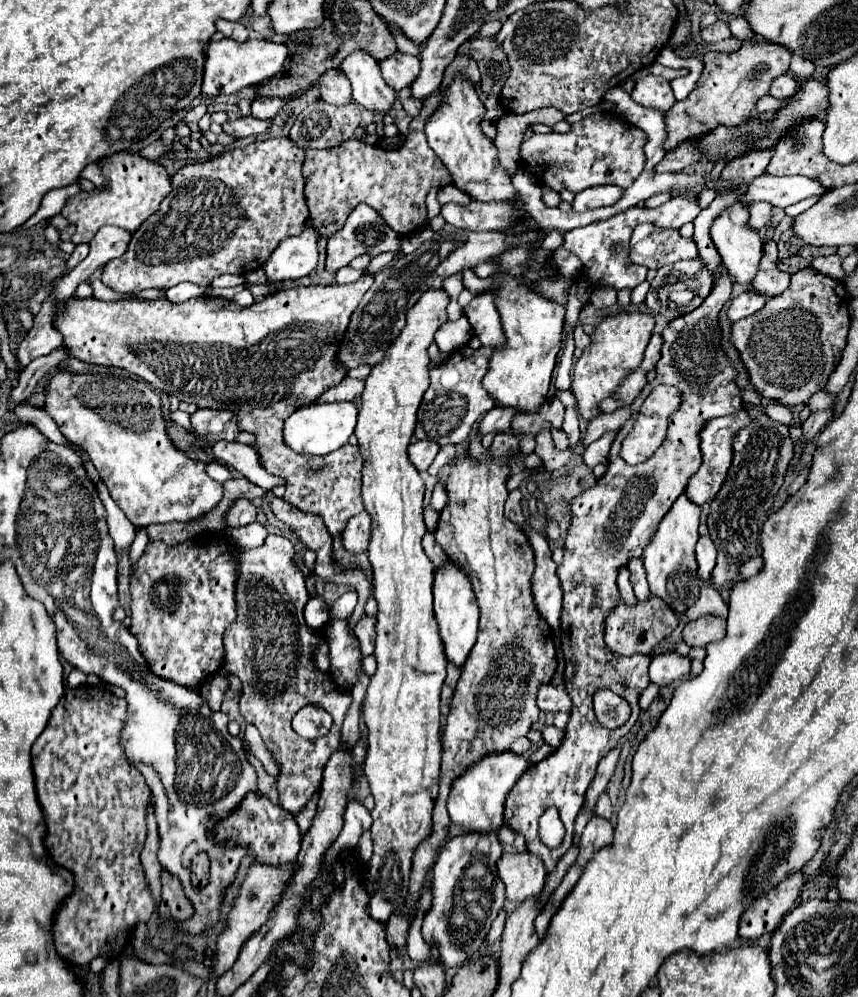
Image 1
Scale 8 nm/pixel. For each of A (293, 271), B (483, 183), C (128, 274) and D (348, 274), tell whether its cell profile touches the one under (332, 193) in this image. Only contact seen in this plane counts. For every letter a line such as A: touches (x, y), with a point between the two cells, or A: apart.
A: touches (313, 227)
B: touches (430, 147)
C: touches (304, 185)
D: apart

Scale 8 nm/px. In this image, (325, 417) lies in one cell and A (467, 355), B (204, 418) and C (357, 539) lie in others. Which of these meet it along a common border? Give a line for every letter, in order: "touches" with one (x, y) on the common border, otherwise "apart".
A: apart
B: apart
C: apart

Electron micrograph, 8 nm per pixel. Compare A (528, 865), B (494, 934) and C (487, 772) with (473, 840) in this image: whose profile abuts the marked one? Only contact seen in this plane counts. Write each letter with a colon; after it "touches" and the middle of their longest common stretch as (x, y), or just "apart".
A: touches (499, 877)
B: touches (492, 923)
C: touches (479, 832)

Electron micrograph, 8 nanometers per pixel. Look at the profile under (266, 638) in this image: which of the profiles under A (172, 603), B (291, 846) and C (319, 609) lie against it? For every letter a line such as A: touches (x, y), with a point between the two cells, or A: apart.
A: touches (236, 608)
B: touches (286, 809)
C: touches (304, 618)

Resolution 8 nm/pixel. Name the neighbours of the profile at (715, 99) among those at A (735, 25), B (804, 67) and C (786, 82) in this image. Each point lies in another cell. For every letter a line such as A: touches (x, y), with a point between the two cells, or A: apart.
A: touches (750, 42)
B: touches (789, 63)
C: touches (774, 79)

